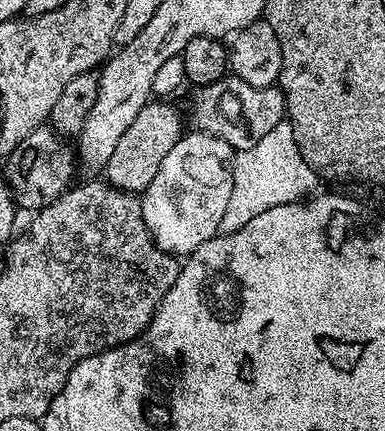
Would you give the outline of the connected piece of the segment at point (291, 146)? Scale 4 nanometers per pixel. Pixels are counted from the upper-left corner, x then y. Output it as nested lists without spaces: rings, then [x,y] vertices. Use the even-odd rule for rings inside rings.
[[[289,121],[276,125],[276,129],[260,137],[254,147],[237,152],[233,156],[230,172],[232,197],[228,197],[228,209],[224,209],[224,218],[220,221],[223,235],[236,233],[236,229],[248,225],[252,217],[260,217],[260,213],[276,209],[276,205],[299,202],[315,190],[316,172],[304,161],[304,157],[300,157],[300,149]]]

